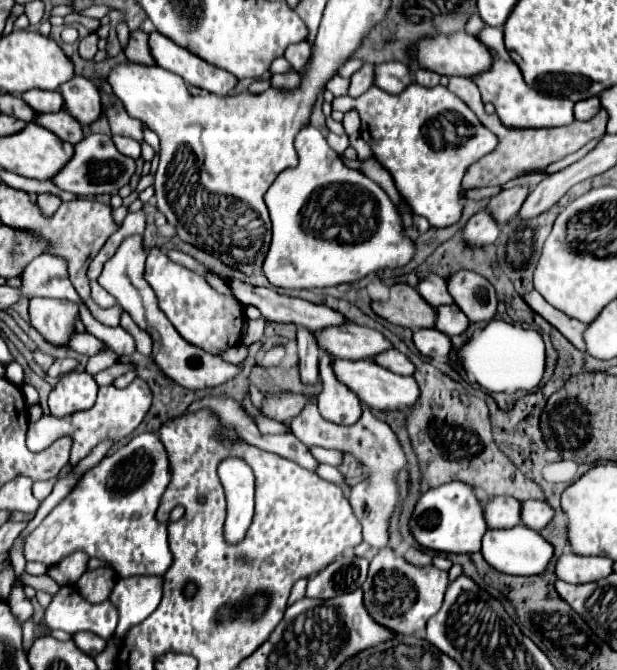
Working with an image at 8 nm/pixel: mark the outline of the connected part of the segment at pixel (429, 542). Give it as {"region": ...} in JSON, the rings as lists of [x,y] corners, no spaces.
{"region":[[[456,482],[424,492],[414,506],[414,512],[408,520],[408,528],[414,540],[422,548],[444,552],[444,554],[480,552],[482,536],[488,530],[482,516],[482,504],[474,496],[474,490],[466,488],[466,484],[456,484]]]}

